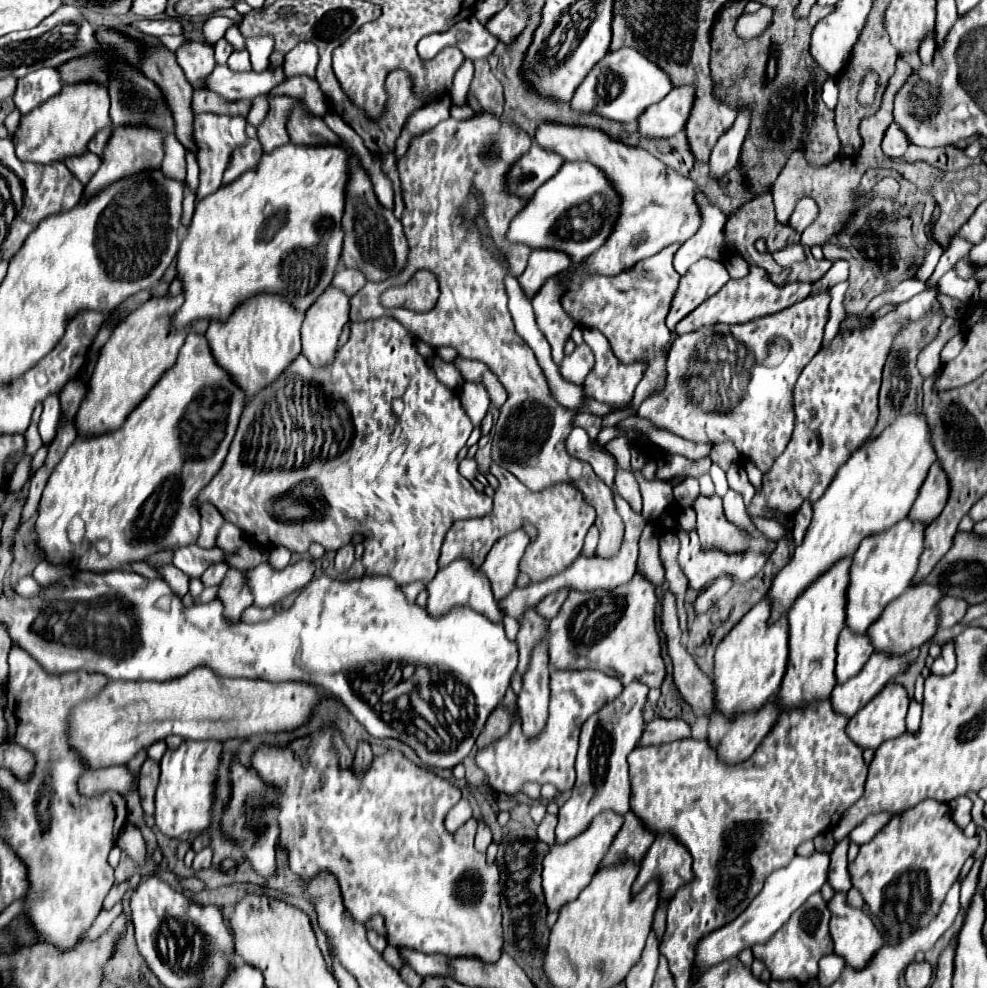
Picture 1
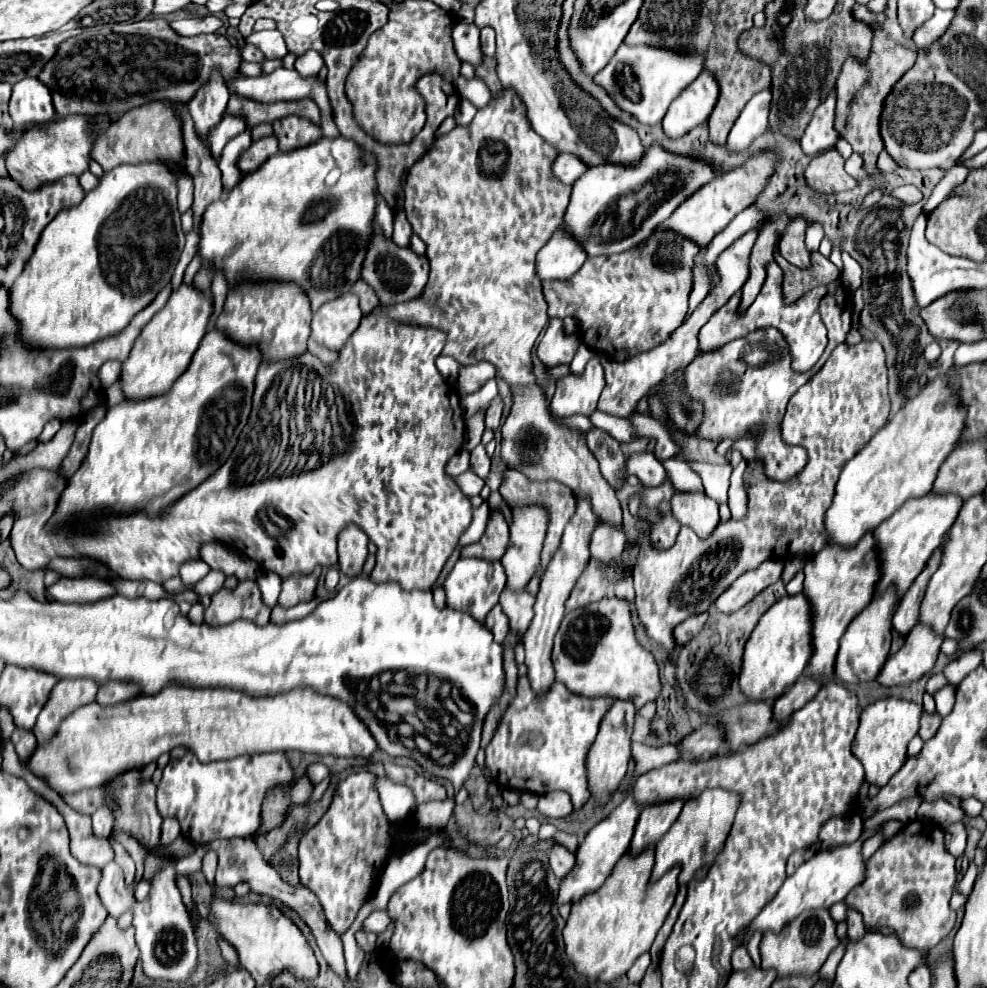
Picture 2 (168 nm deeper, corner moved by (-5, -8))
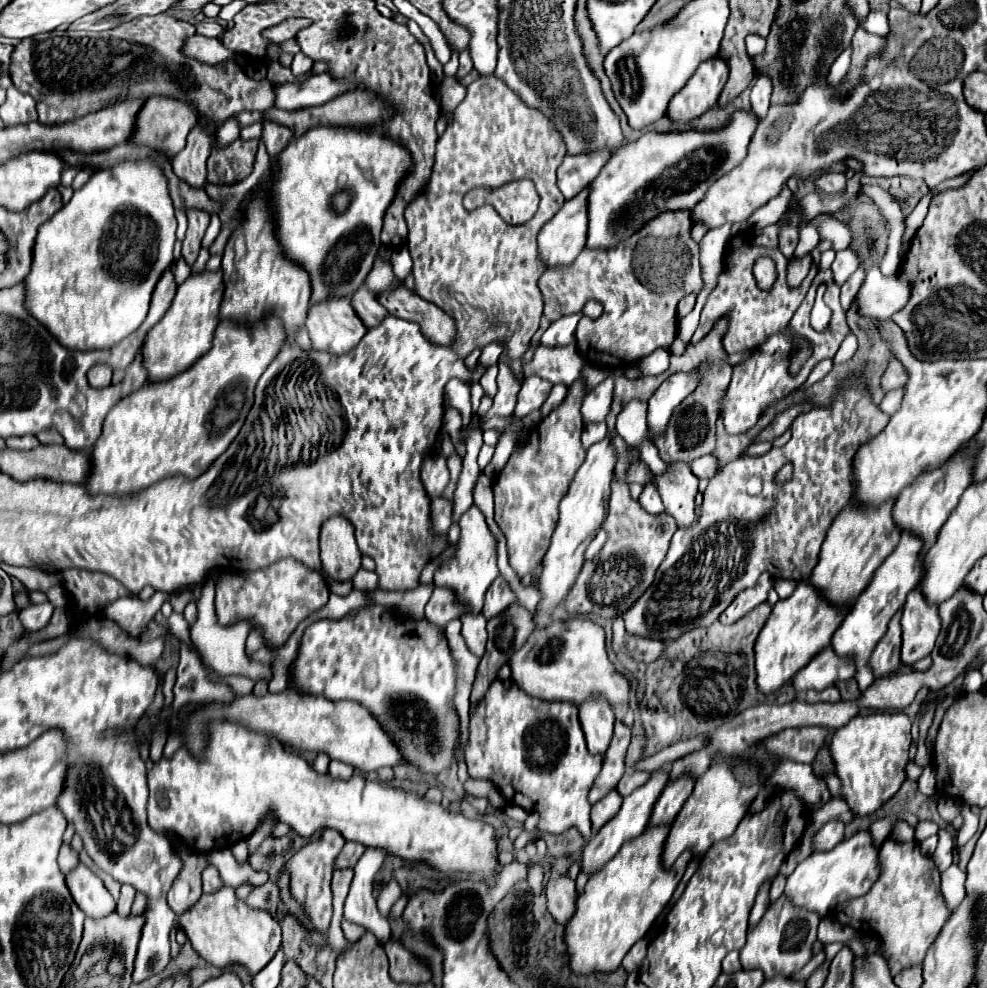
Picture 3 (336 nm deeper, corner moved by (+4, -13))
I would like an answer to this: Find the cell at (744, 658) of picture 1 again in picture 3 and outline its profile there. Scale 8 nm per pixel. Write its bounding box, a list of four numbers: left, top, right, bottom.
[755,580,847,692]

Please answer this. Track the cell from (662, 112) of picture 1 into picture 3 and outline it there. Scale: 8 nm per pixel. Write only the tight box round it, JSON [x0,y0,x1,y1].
[669,56,727,120]

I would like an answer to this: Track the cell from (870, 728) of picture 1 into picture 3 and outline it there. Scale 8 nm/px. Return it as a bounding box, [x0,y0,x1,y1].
[829,712,911,816]

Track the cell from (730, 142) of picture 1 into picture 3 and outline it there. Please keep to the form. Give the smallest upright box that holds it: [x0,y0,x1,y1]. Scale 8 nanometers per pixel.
[751,76,771,118]

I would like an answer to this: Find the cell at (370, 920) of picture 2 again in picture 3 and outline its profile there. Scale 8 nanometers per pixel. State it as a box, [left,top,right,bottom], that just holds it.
[341,918,365,942]

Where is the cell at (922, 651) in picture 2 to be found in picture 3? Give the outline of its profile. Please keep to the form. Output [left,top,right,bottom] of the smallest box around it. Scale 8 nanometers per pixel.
[901,588,941,666]

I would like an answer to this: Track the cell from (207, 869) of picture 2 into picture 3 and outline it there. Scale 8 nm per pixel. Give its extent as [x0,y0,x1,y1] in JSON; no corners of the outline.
[203,866,223,894]

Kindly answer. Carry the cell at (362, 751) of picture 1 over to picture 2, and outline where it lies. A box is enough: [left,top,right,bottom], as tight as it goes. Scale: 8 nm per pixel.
[28,685,376,793]

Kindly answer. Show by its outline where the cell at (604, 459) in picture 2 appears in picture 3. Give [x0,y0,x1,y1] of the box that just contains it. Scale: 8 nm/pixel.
[565,473,677,620]

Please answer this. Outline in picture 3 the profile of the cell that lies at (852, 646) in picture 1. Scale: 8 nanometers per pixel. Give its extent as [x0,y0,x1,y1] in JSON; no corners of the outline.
[831,536,925,692]

